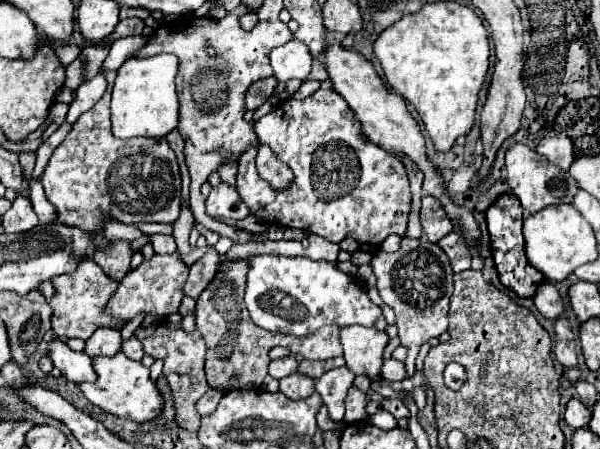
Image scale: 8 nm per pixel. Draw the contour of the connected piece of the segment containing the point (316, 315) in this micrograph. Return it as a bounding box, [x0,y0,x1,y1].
[245,254,383,338]

